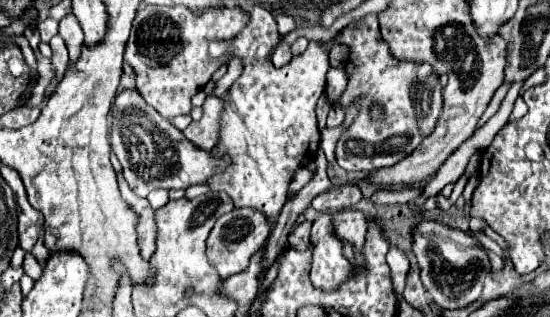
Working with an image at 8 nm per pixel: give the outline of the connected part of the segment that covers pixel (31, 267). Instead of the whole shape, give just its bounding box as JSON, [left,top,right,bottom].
[22,253,42,281]

